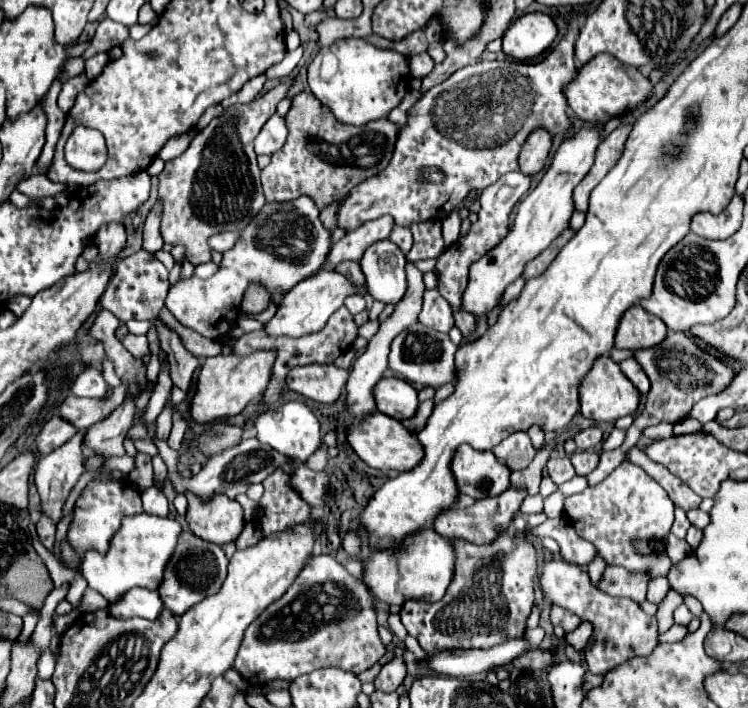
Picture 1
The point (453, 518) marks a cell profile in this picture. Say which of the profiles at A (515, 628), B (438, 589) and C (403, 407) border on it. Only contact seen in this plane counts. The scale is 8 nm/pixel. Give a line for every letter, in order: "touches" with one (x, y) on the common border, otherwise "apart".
A: touches (479, 544)
B: touches (438, 533)
C: apart

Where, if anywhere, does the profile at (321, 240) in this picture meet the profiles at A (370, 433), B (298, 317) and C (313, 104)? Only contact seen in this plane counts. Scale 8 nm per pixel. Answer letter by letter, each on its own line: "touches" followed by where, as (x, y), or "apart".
A: apart
B: touches (299, 282)
C: touches (295, 198)

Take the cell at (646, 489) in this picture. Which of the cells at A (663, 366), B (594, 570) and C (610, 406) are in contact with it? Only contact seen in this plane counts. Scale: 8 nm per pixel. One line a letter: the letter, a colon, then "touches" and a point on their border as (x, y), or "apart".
A: touches (607, 476)
B: touches (603, 558)
C: apart

